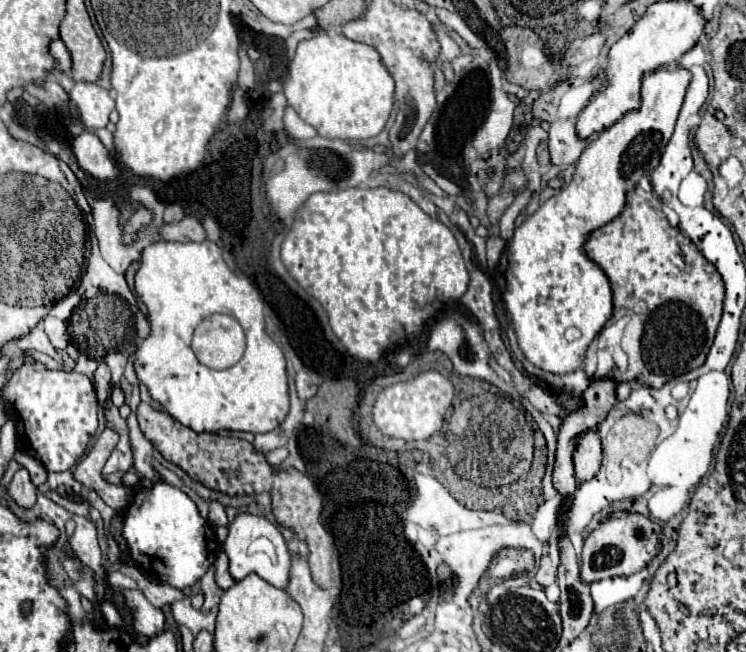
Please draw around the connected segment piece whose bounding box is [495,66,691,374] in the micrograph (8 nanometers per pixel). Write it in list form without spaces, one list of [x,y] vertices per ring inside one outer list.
[[[661,66],[651,74],[643,74],[639,110],[629,110],[623,118],[619,118],[619,122],[603,130],[597,140],[591,140],[577,162],[573,180],[553,198],[541,204],[541,208],[533,216],[529,216],[519,228],[515,228],[513,238],[507,242],[497,264],[495,282],[511,316],[519,348],[537,368],[553,374],[567,374],[581,368],[589,344],[603,328],[603,324],[611,318],[613,300],[609,280],[601,272],[601,268],[585,256],[583,242],[587,240],[591,230],[619,216],[625,206],[625,192],[631,190],[645,172],[651,172],[659,164],[663,148],[667,146],[673,134],[673,126],[683,106],[689,82],[691,72],[683,66],[675,66],[673,70],[669,70],[669,66]]]

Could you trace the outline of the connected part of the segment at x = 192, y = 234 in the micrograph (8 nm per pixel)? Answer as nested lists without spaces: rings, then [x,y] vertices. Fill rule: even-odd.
[[[185,216],[175,226],[163,226],[161,238],[175,240],[175,242],[203,242],[203,240],[207,240],[207,234],[197,218]]]

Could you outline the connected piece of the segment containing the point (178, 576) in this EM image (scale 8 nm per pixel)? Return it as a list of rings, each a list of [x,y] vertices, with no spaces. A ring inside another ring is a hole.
[[[157,482],[151,490],[133,490],[133,502],[129,504],[123,520],[123,536],[137,562],[149,561],[141,556],[159,558],[161,566],[158,566],[156,578],[175,588],[193,586],[219,554],[219,540],[215,538],[209,522],[199,516],[195,502],[167,482]]]

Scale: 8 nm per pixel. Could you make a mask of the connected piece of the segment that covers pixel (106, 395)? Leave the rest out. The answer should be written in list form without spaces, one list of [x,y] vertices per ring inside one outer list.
[[[101,362],[101,366],[95,372],[95,392],[99,398],[99,404],[105,406],[105,402],[111,398],[111,374],[109,368],[105,366],[105,362]]]

